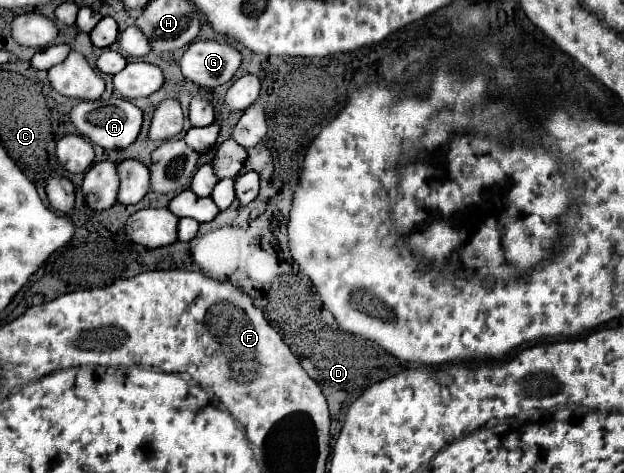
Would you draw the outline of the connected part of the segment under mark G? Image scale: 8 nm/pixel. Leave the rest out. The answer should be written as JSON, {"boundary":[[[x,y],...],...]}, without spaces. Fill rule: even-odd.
{"boundary":[[[195,40],[189,44],[179,66],[187,80],[215,88],[235,76],[241,66],[241,54],[227,42]]]}

